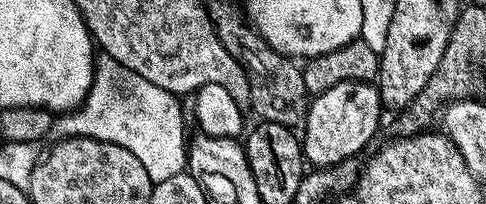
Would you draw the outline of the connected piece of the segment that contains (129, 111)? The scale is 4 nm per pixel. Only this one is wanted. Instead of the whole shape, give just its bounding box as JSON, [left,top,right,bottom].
[51,55,189,183]

